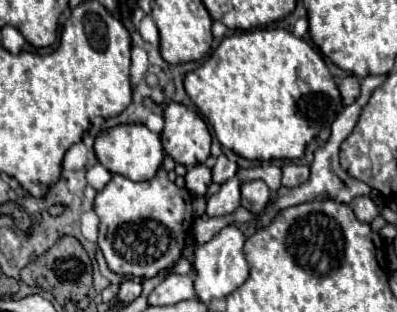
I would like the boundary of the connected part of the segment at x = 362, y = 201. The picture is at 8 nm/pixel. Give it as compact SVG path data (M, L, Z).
M354 197L350 207L354 209L354 215L358 217L358 221L362 221L362 223L370 223L380 213L376 203L370 197Z

